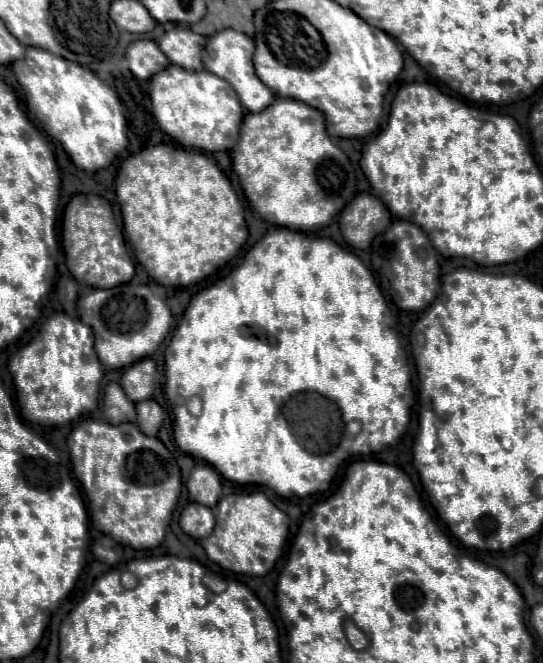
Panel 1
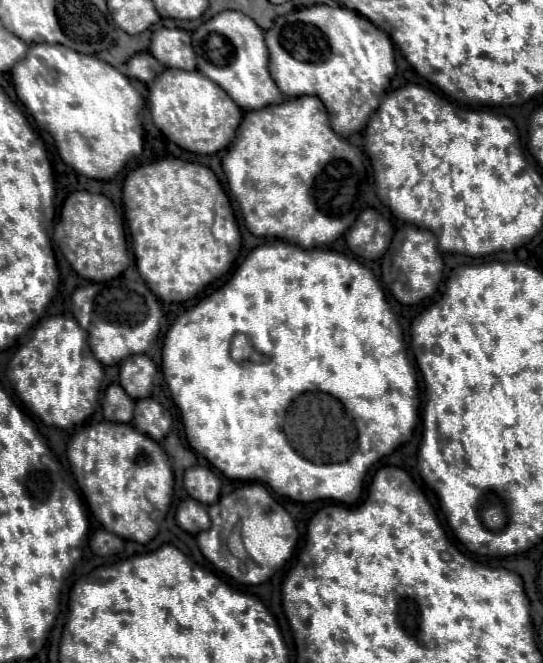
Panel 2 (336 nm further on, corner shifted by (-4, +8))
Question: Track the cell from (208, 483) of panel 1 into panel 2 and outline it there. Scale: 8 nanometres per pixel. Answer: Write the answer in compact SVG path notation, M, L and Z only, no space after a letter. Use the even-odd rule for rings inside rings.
M191 467L185 471L187 493L203 505L213 505L220 497L221 481L209 467Z

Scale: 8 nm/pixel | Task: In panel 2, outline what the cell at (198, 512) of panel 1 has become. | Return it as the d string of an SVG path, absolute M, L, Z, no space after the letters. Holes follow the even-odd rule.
M185 499L179 509L177 509L177 525L181 529L185 529L187 533L199 533L209 529L209 515L207 515L207 507L195 499Z

